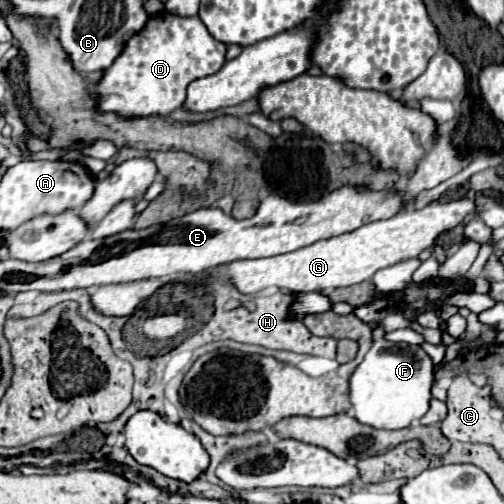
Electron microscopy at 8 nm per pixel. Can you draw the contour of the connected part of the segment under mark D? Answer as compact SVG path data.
M165 10L157 12L133 34L133 38L129 38L129 42L125 42L121 54L103 72L89 98L95 102L95 112L99 114L113 112L124 118L167 118L183 104L191 80L215 74L225 64L225 50L227 46L223 42L209 38L201 18L183 18Z

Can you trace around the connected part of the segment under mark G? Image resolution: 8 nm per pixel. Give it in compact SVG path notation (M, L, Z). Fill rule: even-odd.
M469 196L451 202L433 202L421 210L403 210L393 218L365 224L349 234L325 238L301 250L293 250L289 254L259 260L235 260L225 270L221 270L221 276L235 282L235 286L243 294L257 294L269 286L277 286L281 290L297 294L297 292L325 292L339 286L359 284L371 280L373 274L381 268L393 266L409 258L417 258L423 250L433 248L443 232L453 230L473 210L475 198Z

